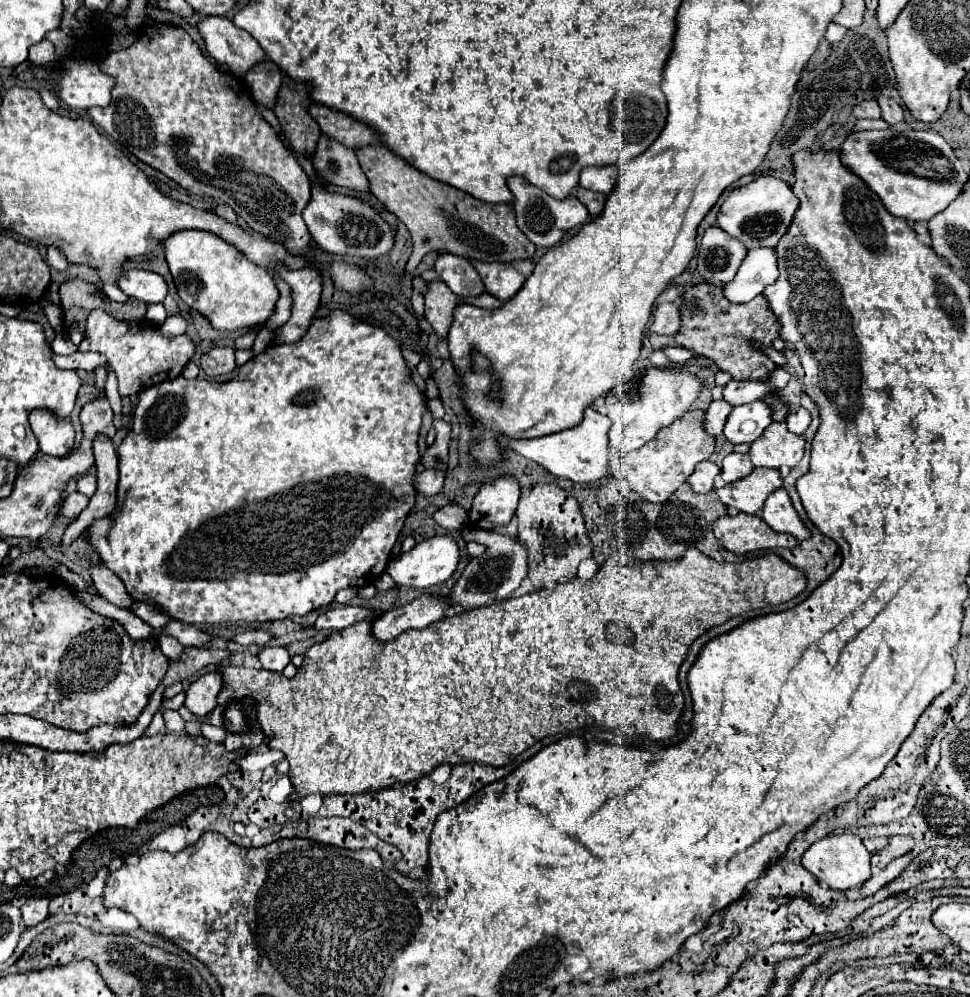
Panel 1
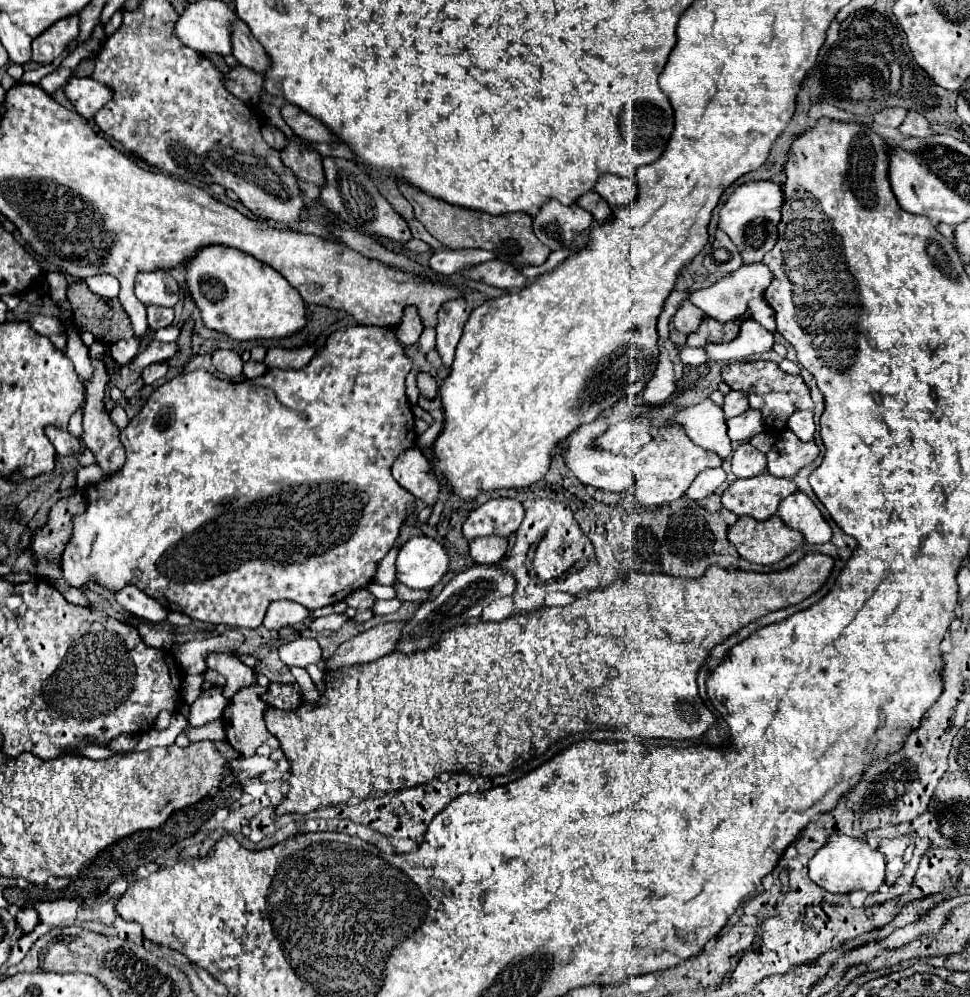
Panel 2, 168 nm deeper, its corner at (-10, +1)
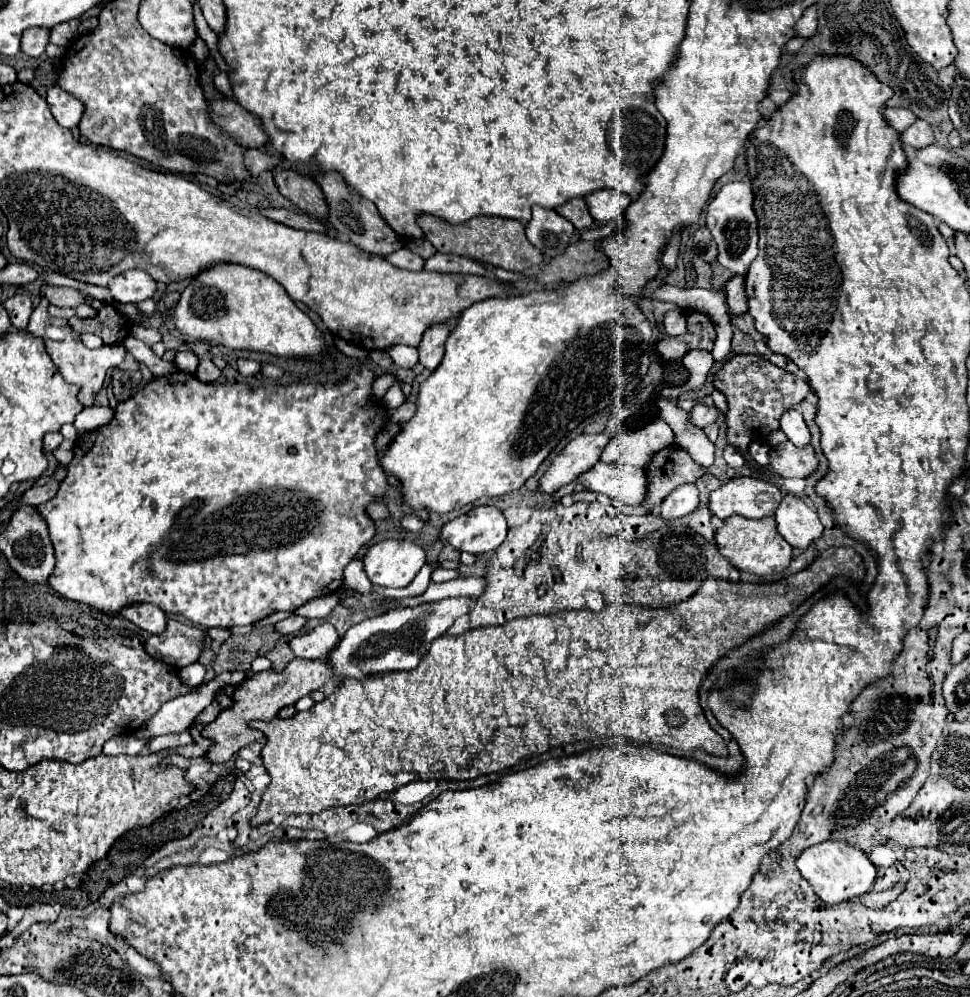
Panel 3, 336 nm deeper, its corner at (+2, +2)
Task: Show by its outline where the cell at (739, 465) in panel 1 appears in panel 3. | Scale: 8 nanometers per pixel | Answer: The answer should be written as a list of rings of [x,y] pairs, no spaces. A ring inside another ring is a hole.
[[[726,447],[724,449],[724,459],[726,459],[726,463],[732,467],[732,469],[740,469],[746,461],[744,461],[744,457],[734,449],[734,447]]]

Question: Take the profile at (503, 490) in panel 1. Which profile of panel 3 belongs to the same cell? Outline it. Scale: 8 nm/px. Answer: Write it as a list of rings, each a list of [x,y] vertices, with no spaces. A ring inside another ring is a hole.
[[[474,507],[468,515],[460,515],[448,521],[438,539],[448,541],[458,551],[468,551],[472,555],[494,551],[508,533],[506,517],[496,507]]]

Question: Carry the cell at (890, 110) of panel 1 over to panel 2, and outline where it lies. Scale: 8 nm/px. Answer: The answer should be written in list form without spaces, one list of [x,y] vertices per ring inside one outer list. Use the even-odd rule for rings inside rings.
[[[910,110],[906,114],[906,118],[900,126],[900,132],[902,132],[902,136],[930,136],[932,134],[928,120],[922,114],[918,114],[916,110]]]

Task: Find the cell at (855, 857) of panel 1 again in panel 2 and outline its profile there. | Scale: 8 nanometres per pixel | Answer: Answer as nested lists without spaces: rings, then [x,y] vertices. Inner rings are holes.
[[[832,834],[828,842],[812,856],[810,864],[810,878],[822,886],[828,892],[834,894],[846,894],[852,890],[866,890],[866,892],[878,892],[884,884],[884,856],[870,848],[864,840],[844,836],[844,834]]]

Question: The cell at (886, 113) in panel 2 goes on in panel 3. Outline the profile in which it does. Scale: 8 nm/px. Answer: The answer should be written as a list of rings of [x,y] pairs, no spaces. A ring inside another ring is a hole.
[[[888,107],[884,115],[886,115],[886,121],[898,131],[908,129],[918,119],[914,117],[914,113],[910,113],[910,109],[896,109],[896,107]]]

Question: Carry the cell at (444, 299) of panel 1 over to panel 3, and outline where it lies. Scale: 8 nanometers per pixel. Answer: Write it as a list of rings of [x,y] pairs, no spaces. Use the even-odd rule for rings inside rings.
[[[432,325],[424,337],[422,343],[418,345],[418,353],[420,353],[420,363],[424,365],[424,369],[434,371],[442,357],[444,357],[444,343],[450,335],[450,327],[446,325]]]

